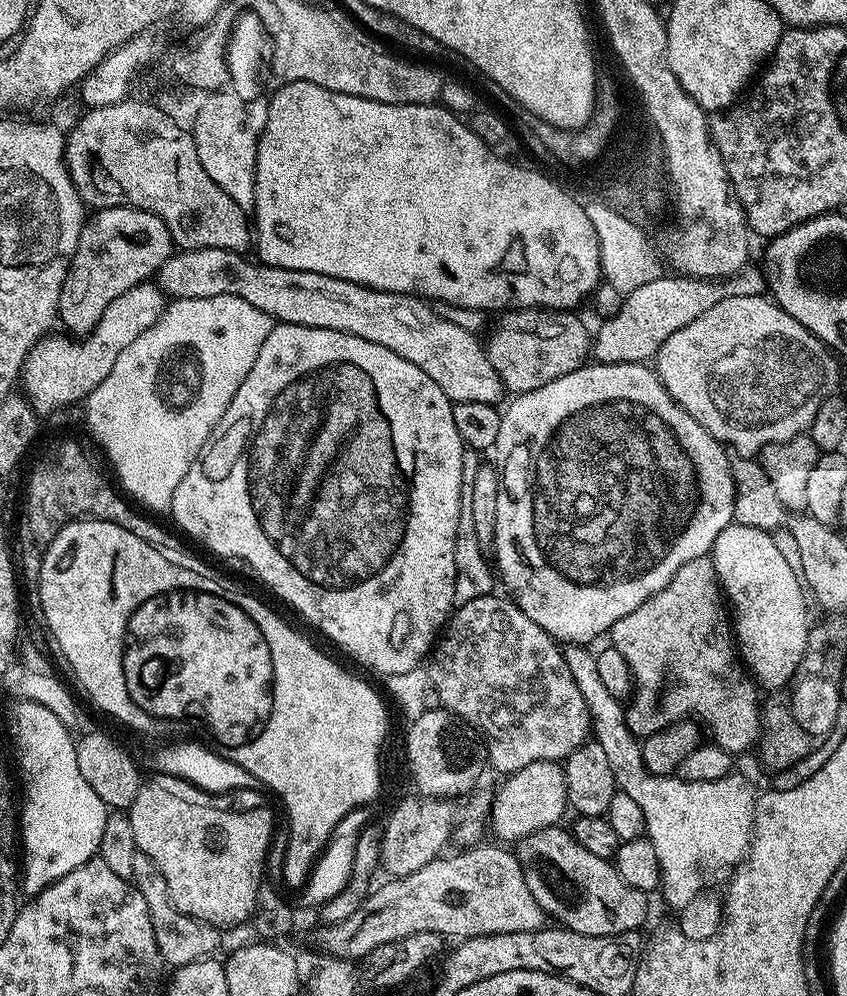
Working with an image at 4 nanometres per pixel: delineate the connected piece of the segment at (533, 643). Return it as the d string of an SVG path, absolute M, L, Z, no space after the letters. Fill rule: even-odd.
M496 595L475 596L470 602L460 604L451 613L450 619L443 629L442 639L435 645L434 651L431 653L430 661L432 660L432 665L427 665L426 668L431 691L434 693L435 699L437 696L440 699L437 701L449 712L453 712L455 716L461 716L466 723L478 729L479 735L486 741L486 756L491 767L493 764L498 771L504 772L503 774L511 774L522 770L526 766L530 766L530 762L542 762L543 760L563 762L568 759L568 755L575 748L581 748L589 739L590 733L593 731L592 716L588 712L587 704L583 700L578 683L575 682L570 667L567 665L561 645L549 632L542 630L542 626L538 626L538 622L526 618L526 614L511 599L505 598L503 600L502 597Z

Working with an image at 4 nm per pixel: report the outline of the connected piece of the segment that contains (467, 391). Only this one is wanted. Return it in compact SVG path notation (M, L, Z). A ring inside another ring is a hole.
M206 248L206 268L202 274L202 298L215 296L241 296L250 306L258 306L273 321L282 324L297 324L311 328L338 330L346 334L354 334L358 338L366 338L366 342L374 342L378 346L386 346L386 350L394 350L398 358L406 358L406 362L414 362L422 374L430 374L434 382L453 402L486 402L499 405L500 399L506 396L503 382L498 378L494 366L490 366L490 358L485 345L476 341L473 333L439 317L431 303L421 297L410 296L407 292L383 292L377 288L367 288L342 278L334 278L326 274L314 274L303 270L286 270L275 268L269 264L261 264L255 259L247 260L247 255L232 252L228 248Z

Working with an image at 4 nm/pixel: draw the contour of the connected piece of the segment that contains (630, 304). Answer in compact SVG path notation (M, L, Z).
M746 266L734 276L715 280L697 280L695 277L679 274L661 274L654 282L646 282L646 286L638 286L638 290L627 293L622 302L622 310L618 314L607 317L600 329L595 329L594 339L590 344L590 352L601 364L638 364L648 362L655 357L656 351L670 338L670 334L678 334L682 326L690 326L698 314L706 314L710 306L718 306L727 296L758 296L762 292L762 272L753 266Z

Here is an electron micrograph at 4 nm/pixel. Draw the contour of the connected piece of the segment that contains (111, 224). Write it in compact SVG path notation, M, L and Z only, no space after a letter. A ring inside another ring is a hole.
M101 208L89 215L62 282L59 323L64 323L73 337L87 336L96 329L102 314L106 314L106 306L110 306L118 294L126 294L126 290L151 281L173 254L170 230L166 222L152 212L137 208Z

